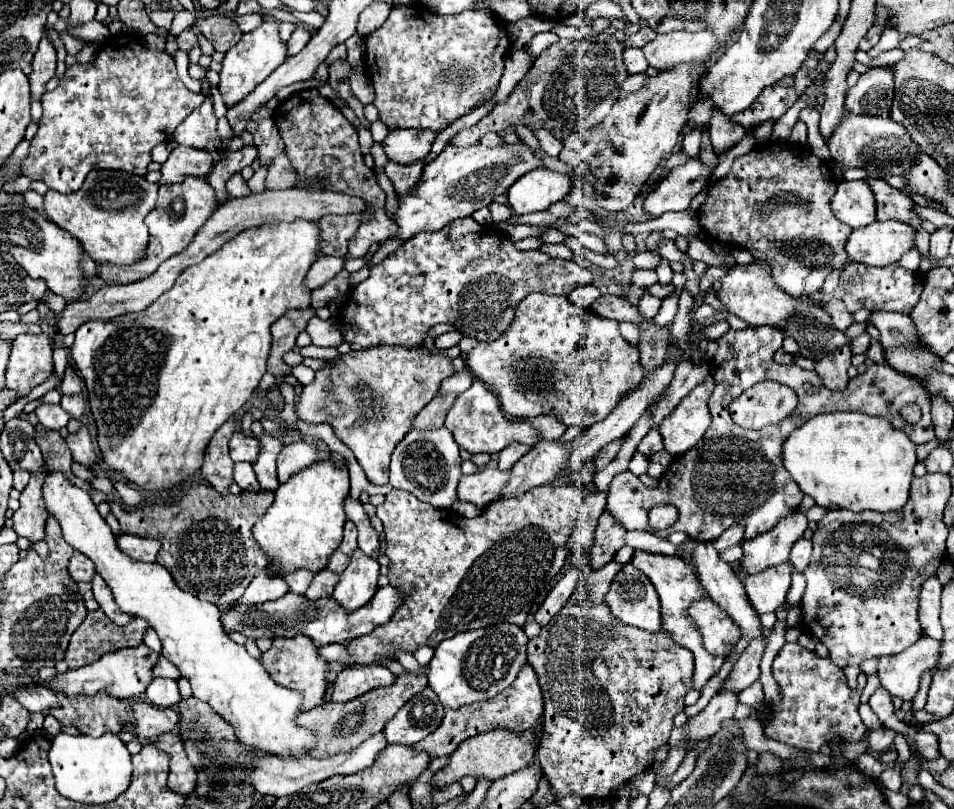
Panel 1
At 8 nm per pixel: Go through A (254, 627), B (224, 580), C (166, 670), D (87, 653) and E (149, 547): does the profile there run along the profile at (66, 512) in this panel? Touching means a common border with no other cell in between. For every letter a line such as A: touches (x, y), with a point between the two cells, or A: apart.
A: touches (221, 623)
B: touches (183, 589)
C: touches (171, 663)
D: touches (142, 619)
E: touches (129, 555)

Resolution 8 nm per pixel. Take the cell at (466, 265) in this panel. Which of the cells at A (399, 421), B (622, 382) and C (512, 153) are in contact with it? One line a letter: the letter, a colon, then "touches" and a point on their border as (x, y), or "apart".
A: touches (388, 344)
B: touches (515, 309)
C: touches (437, 229)

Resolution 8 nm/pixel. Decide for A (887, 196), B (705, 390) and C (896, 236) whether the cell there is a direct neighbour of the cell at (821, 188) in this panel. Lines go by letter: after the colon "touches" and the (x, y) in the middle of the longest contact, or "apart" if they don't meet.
A: apart
B: apart
C: touches (845, 244)

